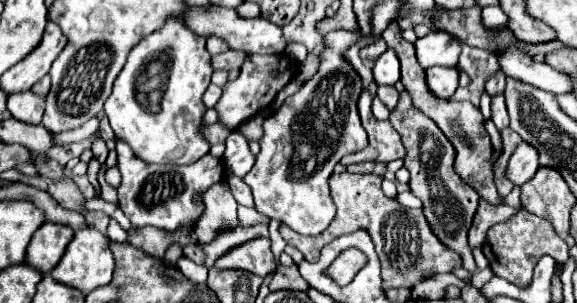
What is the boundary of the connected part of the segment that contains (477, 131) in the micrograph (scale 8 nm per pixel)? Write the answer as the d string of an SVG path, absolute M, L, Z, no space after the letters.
M394 21L392 25L388 25L388 29L382 33L382 39L386 41L386 45L390 49L396 51L398 59L400 59L400 65L402 65L402 77L400 81L404 83L406 91L412 95L412 101L414 105L426 113L430 119L436 121L436 125L442 129L442 133L450 139L450 143L456 147L456 163L454 163L454 169L456 173L460 173L460 177L472 185L482 199L486 199L488 203L502 203L498 191L496 191L496 185L494 185L494 173L492 173L492 161L490 161L490 155L492 155L492 145L490 145L490 137L484 129L484 117L480 113L478 107L474 107L472 103L464 101L464 103L456 103L456 101L436 101L436 97L432 97L428 93L428 87L424 85L424 69L418 65L416 61L416 55L414 55L414 45L404 41L402 37L402 29L400 25Z

